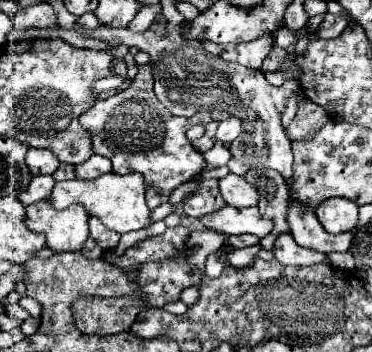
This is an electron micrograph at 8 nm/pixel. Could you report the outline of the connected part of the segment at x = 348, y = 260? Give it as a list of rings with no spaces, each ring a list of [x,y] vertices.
[[[350,251],[345,253],[333,252],[328,254],[329,264],[341,270],[353,270],[355,268],[355,258]]]

